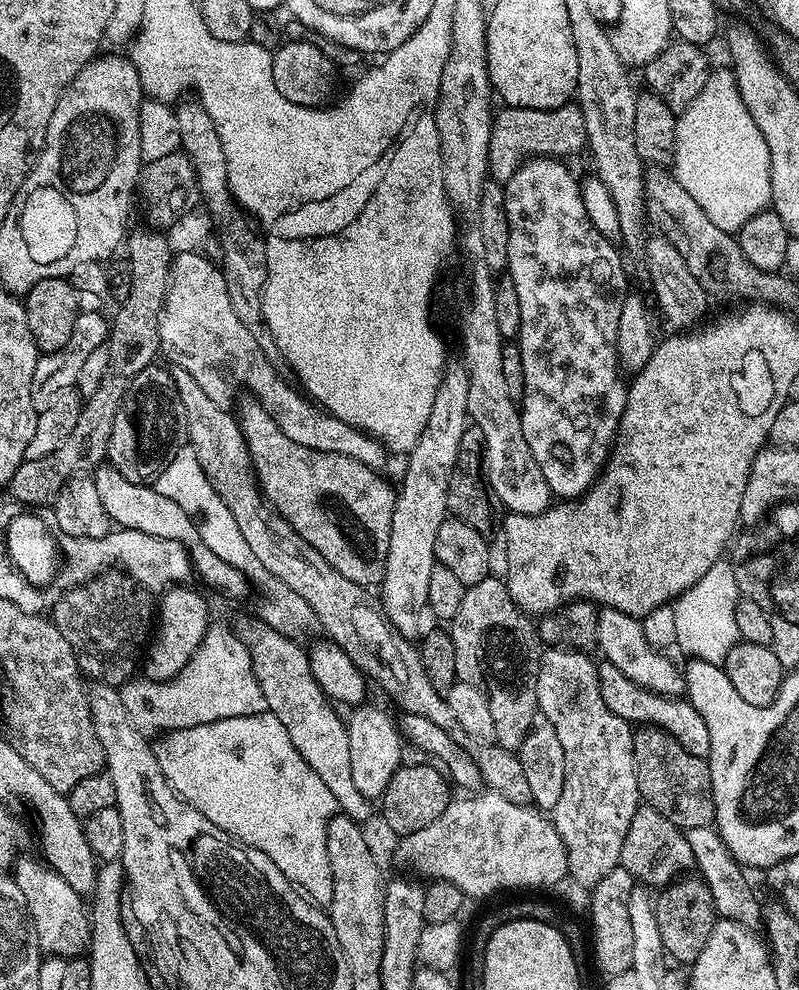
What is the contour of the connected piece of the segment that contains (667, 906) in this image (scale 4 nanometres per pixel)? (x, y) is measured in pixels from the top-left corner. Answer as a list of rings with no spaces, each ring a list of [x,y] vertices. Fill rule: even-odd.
[[[696,874],[675,879],[672,883],[661,887],[658,894],[660,897],[657,895],[654,903],[658,918],[658,935],[662,938],[665,953],[677,965],[691,966],[698,958],[698,954],[702,954],[702,946],[706,946],[706,941],[710,939],[716,925],[718,917],[714,898],[707,884]]]

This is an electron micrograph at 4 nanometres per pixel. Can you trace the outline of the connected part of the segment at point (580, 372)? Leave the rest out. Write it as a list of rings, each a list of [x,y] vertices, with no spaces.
[[[533,156],[510,179],[503,181],[503,185],[506,194],[506,222],[510,222],[510,254],[506,275],[514,282],[514,290],[518,290],[518,302],[522,306],[522,322],[518,337],[524,375],[524,398],[519,405],[522,438],[526,438],[526,446],[530,446],[530,454],[534,454],[534,462],[538,462],[538,470],[542,470],[542,478],[546,478],[553,497],[567,502],[583,496],[591,488],[596,477],[604,471],[604,465],[612,454],[616,433],[620,431],[620,419],[628,397],[628,384],[623,380],[625,377],[618,367],[616,335],[618,318],[622,315],[622,302],[630,292],[628,288],[630,276],[626,271],[626,260],[621,249],[619,247],[616,249],[612,245],[615,243],[609,237],[603,236],[597,228],[593,228],[584,205],[581,181],[579,179],[576,181],[575,174],[564,164],[567,163],[560,158]]]

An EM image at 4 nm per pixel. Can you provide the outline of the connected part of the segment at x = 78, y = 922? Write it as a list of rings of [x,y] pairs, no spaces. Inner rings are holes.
[[[39,859],[19,860],[14,864],[14,879],[18,890],[22,890],[22,898],[26,898],[28,903],[28,913],[40,943],[41,953],[65,958],[83,957],[92,942],[90,912],[86,907],[85,897],[78,895],[74,886],[66,882],[66,878],[62,878]]]

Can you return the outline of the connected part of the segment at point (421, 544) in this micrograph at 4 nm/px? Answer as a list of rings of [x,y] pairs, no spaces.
[[[449,363],[438,386],[438,394],[434,396],[434,406],[430,410],[430,419],[426,421],[426,430],[422,430],[418,442],[407,453],[408,469],[404,472],[404,481],[398,484],[396,505],[392,511],[390,546],[382,581],[382,611],[388,621],[407,640],[413,642],[419,641],[434,628],[434,617],[428,611],[430,570],[437,564],[434,534],[438,534],[438,526],[442,526],[449,515],[448,487],[452,471],[458,462],[458,442],[470,427],[466,406],[469,392],[470,378],[463,363]]]

